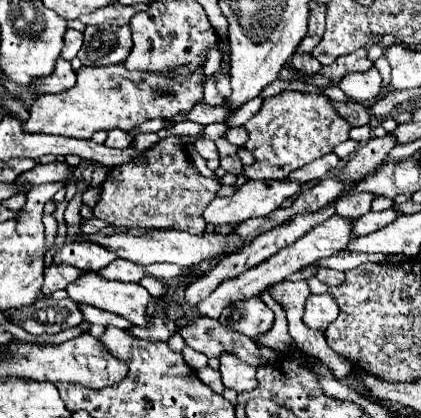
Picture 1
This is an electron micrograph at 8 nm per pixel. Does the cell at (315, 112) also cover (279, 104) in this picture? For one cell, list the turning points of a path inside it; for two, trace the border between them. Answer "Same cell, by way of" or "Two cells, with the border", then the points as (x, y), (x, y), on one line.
Same cell, by way of (297, 110)

